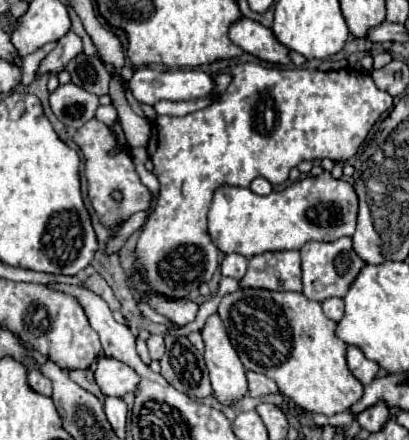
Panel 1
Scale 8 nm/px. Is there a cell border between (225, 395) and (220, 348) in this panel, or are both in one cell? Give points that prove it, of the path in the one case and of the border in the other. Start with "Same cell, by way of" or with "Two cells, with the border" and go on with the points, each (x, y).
Same cell, by way of (236, 377)

